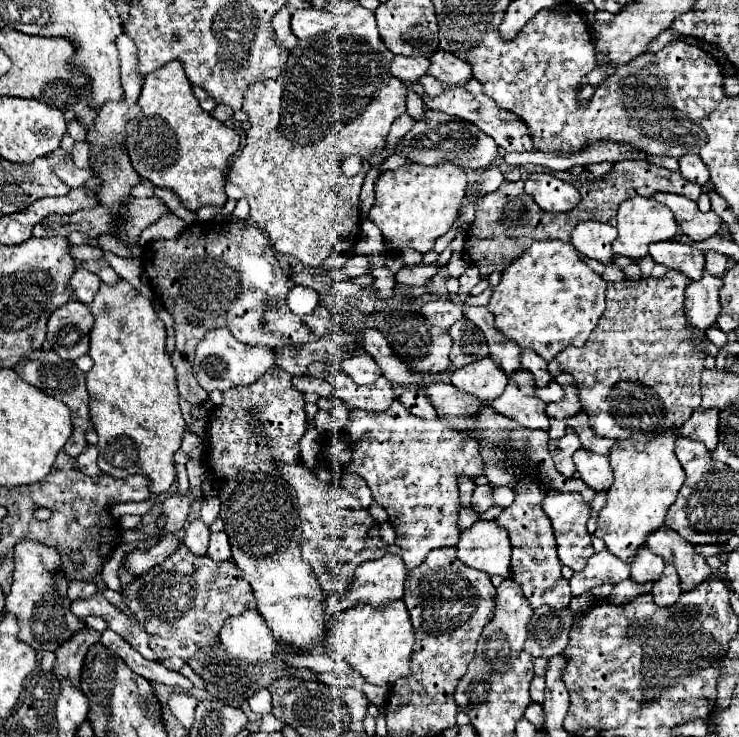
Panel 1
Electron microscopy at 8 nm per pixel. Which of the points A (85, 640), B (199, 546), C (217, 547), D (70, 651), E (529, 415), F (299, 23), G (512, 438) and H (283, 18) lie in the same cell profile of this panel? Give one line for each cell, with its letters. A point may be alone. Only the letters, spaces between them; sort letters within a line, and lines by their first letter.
A D
B
C
E
F
G
H

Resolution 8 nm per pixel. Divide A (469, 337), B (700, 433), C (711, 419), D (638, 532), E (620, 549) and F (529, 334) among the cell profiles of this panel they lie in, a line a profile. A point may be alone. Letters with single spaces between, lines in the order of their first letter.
A
B C
D E
F

